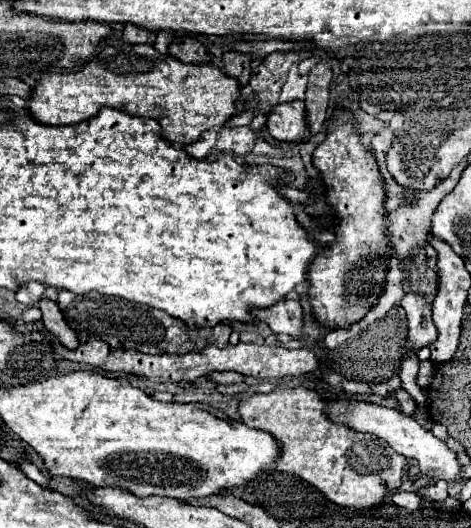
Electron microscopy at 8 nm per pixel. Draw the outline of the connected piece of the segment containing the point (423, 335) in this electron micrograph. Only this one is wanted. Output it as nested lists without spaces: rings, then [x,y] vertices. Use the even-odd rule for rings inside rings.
[[[406,294],[402,298],[402,308],[408,318],[408,342],[404,348],[404,356],[410,352],[418,352],[420,348],[432,344],[438,338],[438,330],[432,322],[432,306],[418,294]]]

